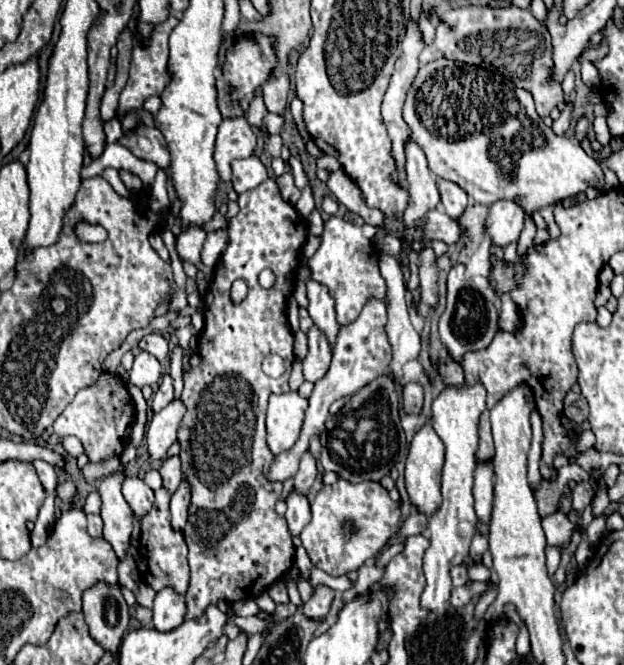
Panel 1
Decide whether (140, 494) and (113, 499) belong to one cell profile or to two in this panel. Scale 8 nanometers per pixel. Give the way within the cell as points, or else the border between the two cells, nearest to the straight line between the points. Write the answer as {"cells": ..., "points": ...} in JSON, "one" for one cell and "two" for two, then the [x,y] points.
{"cells":"two","points":[[124,474],[123,481],[121,482],[122,493],[124,494],[126,501],[128,502],[129,508],[132,509],[133,516],[135,516],[136,520]]}

